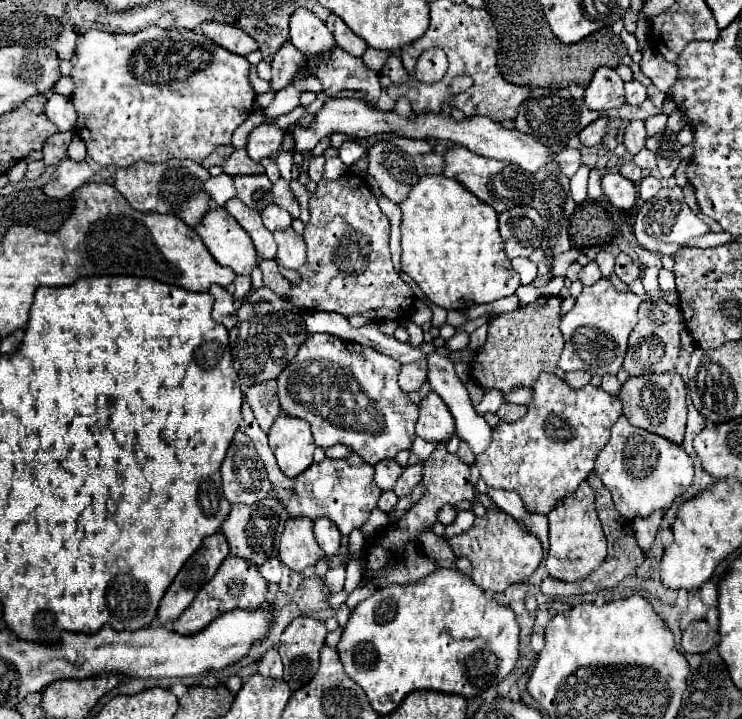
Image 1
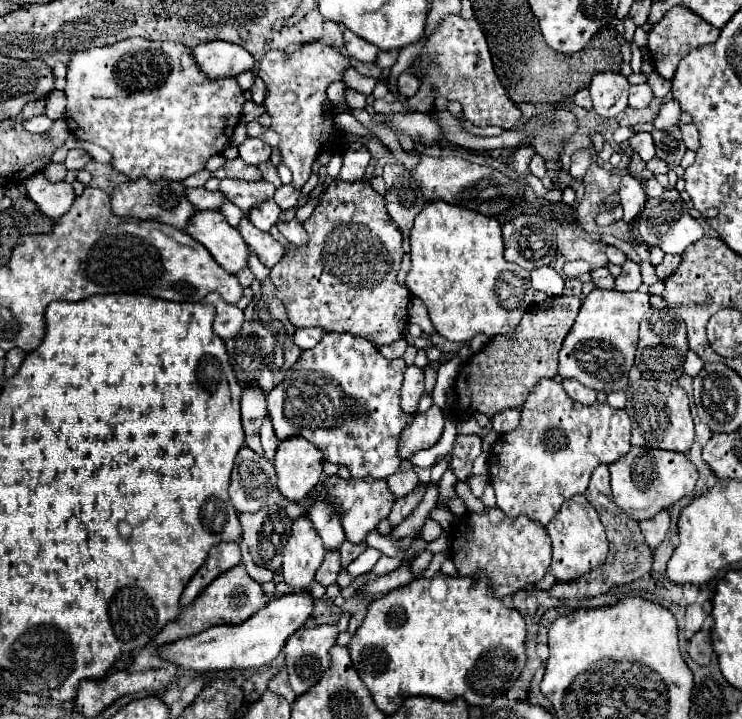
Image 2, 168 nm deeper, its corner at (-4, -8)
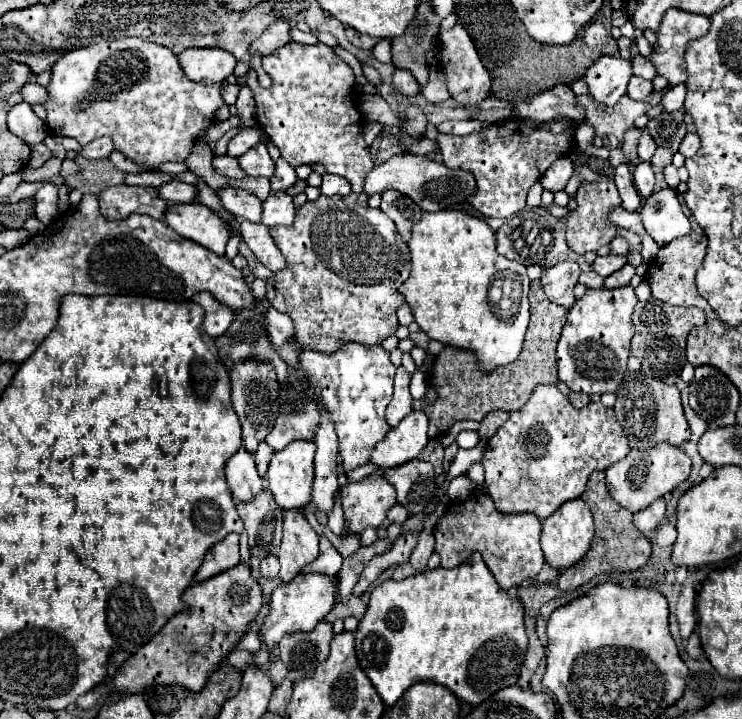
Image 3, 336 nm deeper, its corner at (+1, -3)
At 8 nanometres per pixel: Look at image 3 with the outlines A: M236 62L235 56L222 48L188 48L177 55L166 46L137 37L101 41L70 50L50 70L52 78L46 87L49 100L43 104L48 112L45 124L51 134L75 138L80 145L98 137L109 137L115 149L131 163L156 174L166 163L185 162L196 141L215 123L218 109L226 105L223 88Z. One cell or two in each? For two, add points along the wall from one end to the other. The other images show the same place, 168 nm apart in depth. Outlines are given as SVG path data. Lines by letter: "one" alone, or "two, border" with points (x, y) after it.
A: two, border (178, 55), (177, 60), (183, 73), (189, 79), (206, 84), (224, 83)

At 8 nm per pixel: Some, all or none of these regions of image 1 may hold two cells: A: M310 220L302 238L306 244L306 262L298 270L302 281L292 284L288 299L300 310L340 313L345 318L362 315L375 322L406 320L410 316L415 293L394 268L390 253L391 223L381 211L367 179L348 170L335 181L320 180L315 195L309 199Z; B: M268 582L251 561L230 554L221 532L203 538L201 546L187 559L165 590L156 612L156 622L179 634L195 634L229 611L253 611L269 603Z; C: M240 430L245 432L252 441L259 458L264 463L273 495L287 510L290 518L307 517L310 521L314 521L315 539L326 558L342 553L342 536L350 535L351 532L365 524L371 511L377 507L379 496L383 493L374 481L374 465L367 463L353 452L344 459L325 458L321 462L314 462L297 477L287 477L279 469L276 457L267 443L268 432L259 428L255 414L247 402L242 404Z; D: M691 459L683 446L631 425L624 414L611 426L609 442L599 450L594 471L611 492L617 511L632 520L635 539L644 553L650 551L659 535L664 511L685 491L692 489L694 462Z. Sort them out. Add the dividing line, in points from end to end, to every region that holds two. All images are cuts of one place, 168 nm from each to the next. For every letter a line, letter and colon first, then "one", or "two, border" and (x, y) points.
A: one
B: two, border (229, 553), (220, 563), (214, 575), (194, 595), (191, 602), (171, 624), (171, 628)
C: two, border (314, 521), (317, 518), (328, 518), (342, 535)
D: two, border (663, 511), (659, 509), (647, 516), (631, 519)

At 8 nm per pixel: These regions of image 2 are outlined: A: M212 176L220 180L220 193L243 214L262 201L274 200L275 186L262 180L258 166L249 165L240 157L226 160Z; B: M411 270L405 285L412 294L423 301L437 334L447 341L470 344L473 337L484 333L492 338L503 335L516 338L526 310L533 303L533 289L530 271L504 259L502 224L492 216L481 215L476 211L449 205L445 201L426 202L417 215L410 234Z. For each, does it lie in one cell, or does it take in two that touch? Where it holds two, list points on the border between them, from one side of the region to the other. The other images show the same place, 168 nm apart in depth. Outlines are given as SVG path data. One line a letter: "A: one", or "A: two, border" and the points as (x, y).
A: two, border (220, 180), (225, 177), (252, 181), (261, 180)
B: one

